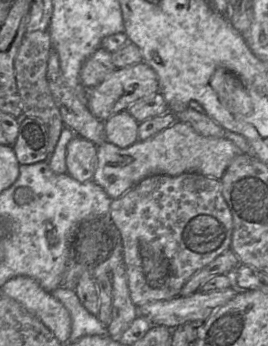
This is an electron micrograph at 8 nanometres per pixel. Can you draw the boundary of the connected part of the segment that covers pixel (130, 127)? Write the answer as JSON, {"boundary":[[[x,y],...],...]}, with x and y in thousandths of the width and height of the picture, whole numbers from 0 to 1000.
{"boundary":[[[455,318],[388,353],[392,405],[444,428],[470,428],[515,408],[511,347]]]}

